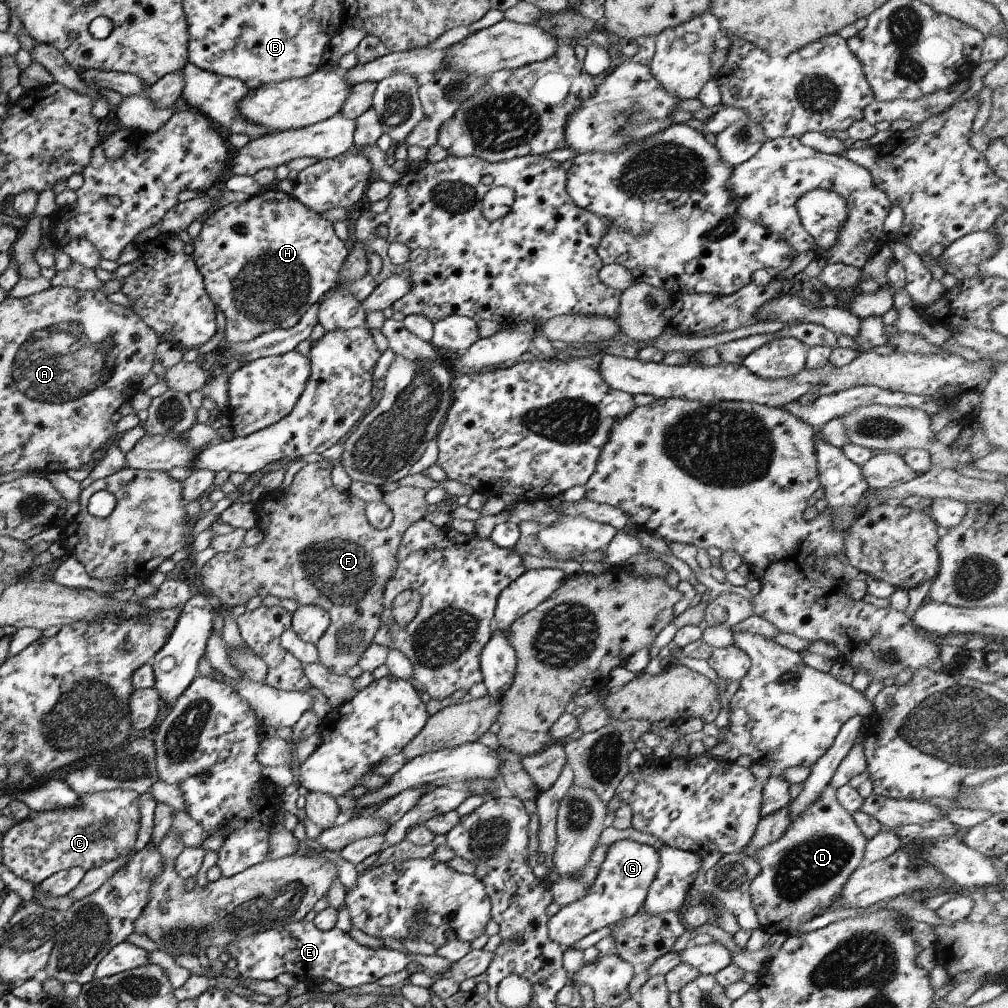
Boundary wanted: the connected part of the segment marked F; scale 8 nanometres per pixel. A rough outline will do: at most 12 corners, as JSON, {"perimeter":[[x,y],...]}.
{"perimeter":[[322,460],[253,508],[261,542],[215,553],[201,588],[312,604],[328,677],[380,627],[384,586],[425,490],[383,493],[391,524]]}

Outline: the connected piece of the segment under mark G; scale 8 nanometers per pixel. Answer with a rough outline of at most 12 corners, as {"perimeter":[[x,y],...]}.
{"perimeter":[[611,843],[587,892],[548,917],[564,947],[633,916],[658,851]]}

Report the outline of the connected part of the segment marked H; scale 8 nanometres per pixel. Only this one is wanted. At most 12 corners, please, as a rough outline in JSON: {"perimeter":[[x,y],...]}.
{"perimeter":[[273,187],[188,253],[229,343],[297,324],[348,253]]}

